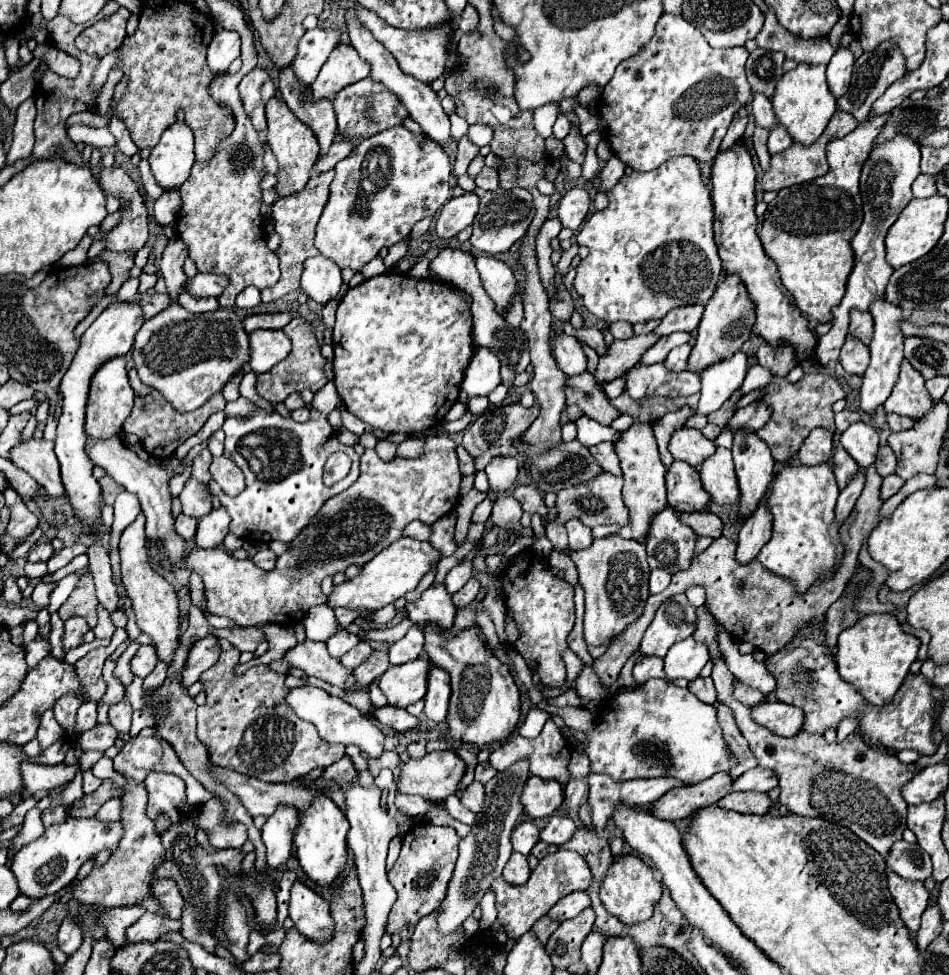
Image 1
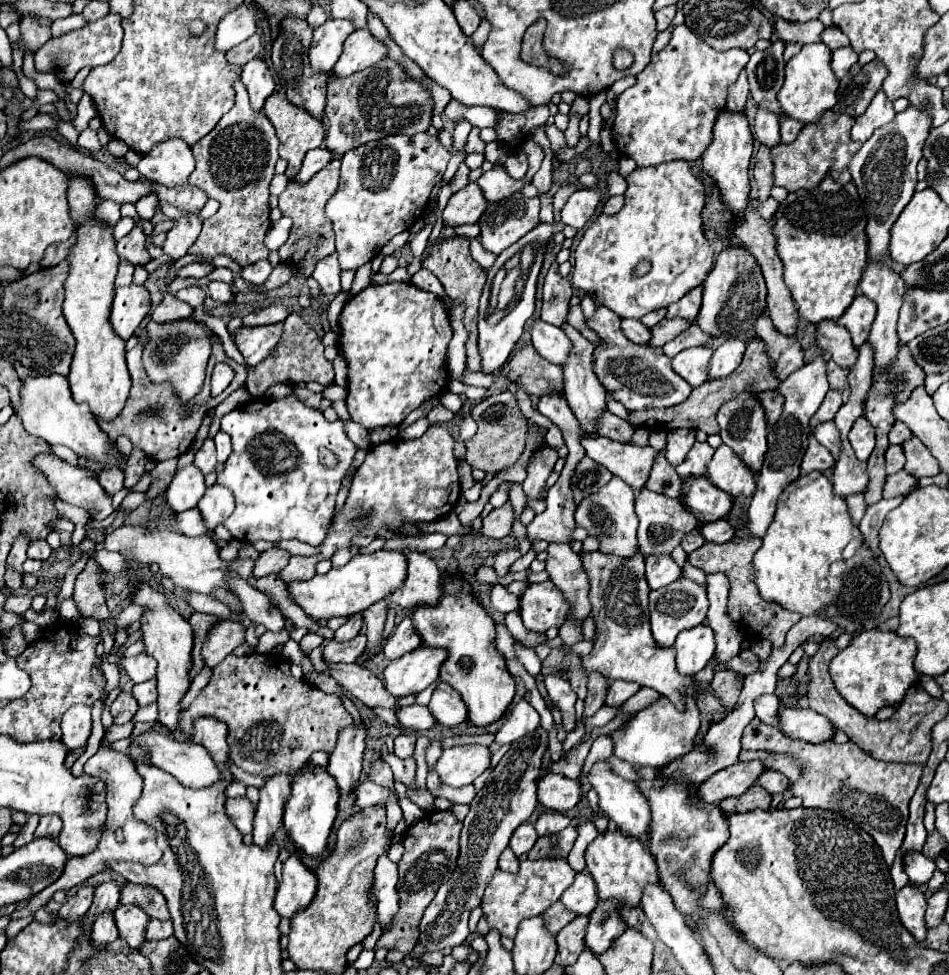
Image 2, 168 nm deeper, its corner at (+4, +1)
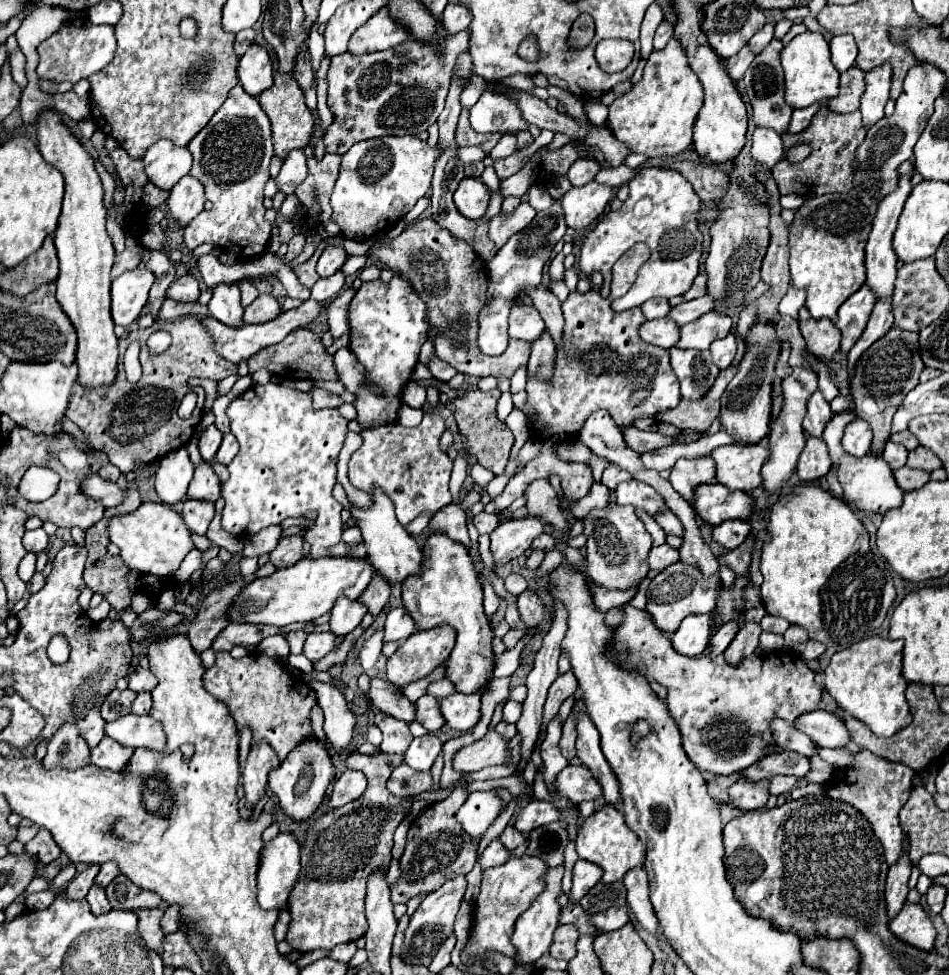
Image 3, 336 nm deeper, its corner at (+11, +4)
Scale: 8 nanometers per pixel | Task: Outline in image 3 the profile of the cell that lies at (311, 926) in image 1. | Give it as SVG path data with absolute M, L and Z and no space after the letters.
M280 833L262 849L260 871L258 871L258 903L262 909L284 909L288 895L298 879L300 873L300 845L298 841L288 835Z

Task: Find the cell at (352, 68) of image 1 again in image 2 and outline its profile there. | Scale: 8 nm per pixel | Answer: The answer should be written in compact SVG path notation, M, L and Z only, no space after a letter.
M355 30L343 48L343 54L333 68L333 74L337 76L349 76L359 70L365 70L367 66L373 66L381 58L387 56L387 46L379 42L369 30Z

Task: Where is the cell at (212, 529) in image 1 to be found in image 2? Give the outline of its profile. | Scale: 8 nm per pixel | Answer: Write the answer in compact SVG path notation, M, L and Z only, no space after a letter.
M213 484L211 488L207 488L201 502L197 504L209 530L213 530L217 524L225 522L225 518L229 518L229 514L233 512L233 506L235 506L233 492L219 484Z

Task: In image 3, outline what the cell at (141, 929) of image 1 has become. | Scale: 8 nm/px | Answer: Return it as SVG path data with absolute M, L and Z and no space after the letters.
M168 907L166 913L164 913L164 917L162 917L162 931L164 931L166 935L178 931L178 919L180 919L178 907Z

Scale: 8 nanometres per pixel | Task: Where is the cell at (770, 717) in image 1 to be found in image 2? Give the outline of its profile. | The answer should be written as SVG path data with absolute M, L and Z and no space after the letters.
M781 708L781 732L789 738L823 744L833 738L835 726L827 716L821 716L809 708Z

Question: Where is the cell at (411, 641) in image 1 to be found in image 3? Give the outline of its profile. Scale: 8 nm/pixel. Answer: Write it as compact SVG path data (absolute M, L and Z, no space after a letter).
M398 607L398 609L392 609L386 617L386 625L384 625L384 643L390 643L390 641L406 641L412 633L416 631L414 627L414 621L410 619L410 615L406 613L404 607Z

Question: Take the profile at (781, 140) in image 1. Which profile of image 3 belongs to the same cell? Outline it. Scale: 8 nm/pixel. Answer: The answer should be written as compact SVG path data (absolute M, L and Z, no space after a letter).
M814 103L814 105L804 107L804 109L794 109L788 131L790 131L790 133L800 133L800 131L804 131L804 129L808 127L812 115L818 111L818 107L820 107L820 103Z

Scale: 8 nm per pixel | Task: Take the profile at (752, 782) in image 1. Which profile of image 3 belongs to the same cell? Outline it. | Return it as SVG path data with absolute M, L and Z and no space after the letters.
M776 775L774 779L770 779L770 795L786 795L788 791L792 791L792 787L794 787L794 783L796 783L798 779L794 779L794 777L786 777L786 775Z

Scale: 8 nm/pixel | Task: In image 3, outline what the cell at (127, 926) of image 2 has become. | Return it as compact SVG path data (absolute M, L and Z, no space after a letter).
M156 907L156 909L138 909L134 911L134 915L138 915L138 931L140 937L144 939L146 947L160 951L162 945L162 929L160 929L160 917L164 913L164 907Z

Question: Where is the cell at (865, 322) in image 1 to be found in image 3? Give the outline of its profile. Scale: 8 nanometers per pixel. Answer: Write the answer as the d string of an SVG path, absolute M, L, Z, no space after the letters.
M862 285L860 291L850 295L838 309L834 323L842 331L842 347L840 347L842 353L848 353L850 347L862 335L862 331L866 327L866 319L870 317L874 303L876 303L874 293L866 285Z

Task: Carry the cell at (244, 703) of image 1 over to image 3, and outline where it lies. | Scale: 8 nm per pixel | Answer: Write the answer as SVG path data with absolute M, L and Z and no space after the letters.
M220 651L216 653L214 667L210 667L202 679L206 691L228 707L232 719L236 719L238 731L250 727L252 741L266 739L270 747L274 747L278 759L286 759L286 755L298 747L298 743L314 739L310 711L314 705L318 705L316 691L302 679L288 675L280 661L258 653L234 659L230 653Z

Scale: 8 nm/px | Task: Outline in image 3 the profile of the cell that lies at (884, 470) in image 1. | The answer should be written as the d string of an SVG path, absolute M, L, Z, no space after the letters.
M888 441L888 443L886 443L886 449L884 449L884 453L882 453L882 457L886 459L886 463L890 465L892 471L898 471L900 467L906 465L908 449L906 449L904 445L900 445L900 443L892 443L892 441Z

